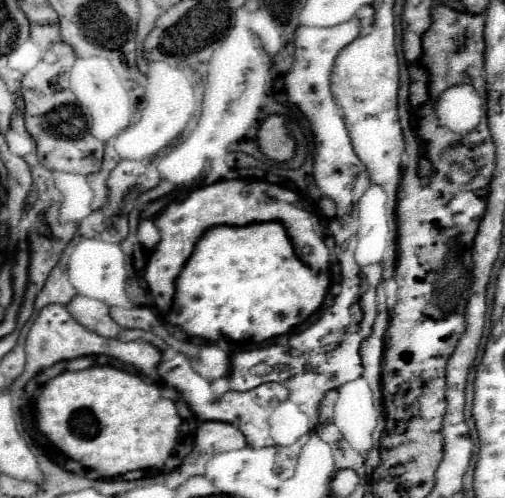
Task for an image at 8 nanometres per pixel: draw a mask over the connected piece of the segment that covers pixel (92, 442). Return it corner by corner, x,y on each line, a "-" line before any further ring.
89,367
83,371
65,371
49,379
35,399
35,421
39,431
67,457
79,461
87,469
95,469
99,477
115,477
127,471
161,469
171,453
175,453
181,417
171,399
161,397
159,387
141,381
141,377
115,367

